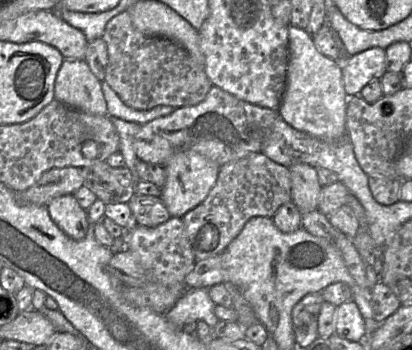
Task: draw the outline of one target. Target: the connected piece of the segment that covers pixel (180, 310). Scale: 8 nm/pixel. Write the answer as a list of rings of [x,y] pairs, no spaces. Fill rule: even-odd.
[[[186,288],[184,295],[163,315],[179,328],[182,328],[185,322],[194,320],[203,320],[213,328],[219,319],[214,313],[215,304],[208,294],[208,289]]]

